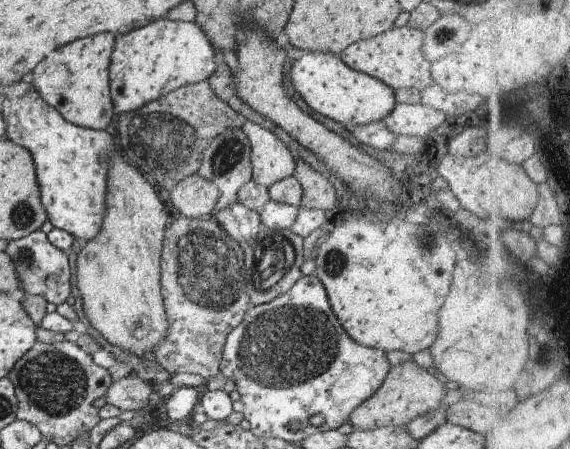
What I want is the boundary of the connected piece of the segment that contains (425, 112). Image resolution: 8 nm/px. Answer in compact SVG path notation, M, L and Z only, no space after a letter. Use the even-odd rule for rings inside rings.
M397 104L383 122L395 135L427 138L444 121L443 112L425 104Z

